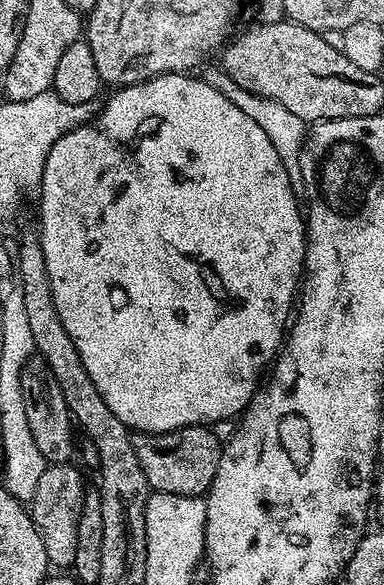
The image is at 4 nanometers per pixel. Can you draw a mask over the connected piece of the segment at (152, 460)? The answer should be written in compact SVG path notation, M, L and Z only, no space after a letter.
M190 425L168 433L135 433L132 436L133 451L137 451L137 460L141 463L141 471L145 471L145 479L156 493L169 495L185 495L186 497L203 497L211 488L217 475L219 460L223 454L221 437L215 434L214 428L206 425Z

